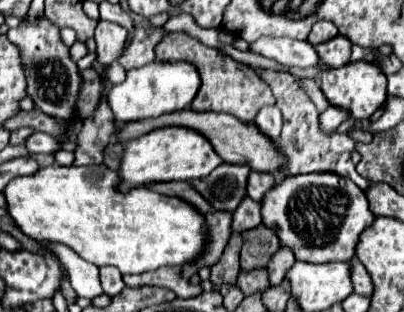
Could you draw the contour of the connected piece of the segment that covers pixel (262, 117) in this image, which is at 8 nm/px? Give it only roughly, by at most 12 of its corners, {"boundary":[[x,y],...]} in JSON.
{"boundary":[[276,105],[262,107],[256,123],[270,137],[278,139],[282,113]]}

